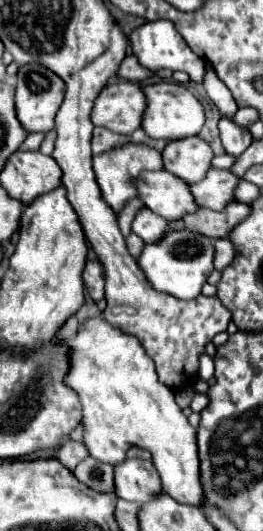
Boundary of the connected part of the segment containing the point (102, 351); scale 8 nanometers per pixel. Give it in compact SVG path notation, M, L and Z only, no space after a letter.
M102 317L86 319L76 337L68 343L70 349L70 371L68 377L64 377L64 383L74 389L80 397L80 411L82 412L81 424L84 426L84 443L89 454L110 465L118 465L126 458L126 453L131 446L148 449L152 453L152 461L160 473L162 489L176 499L178 503L198 505L202 501L202 489L200 489L200 461L198 461L198 449L196 449L196 429L188 423L182 409L174 401L174 391L166 385L160 385L154 361L146 355L140 341L122 329L108 325Z

